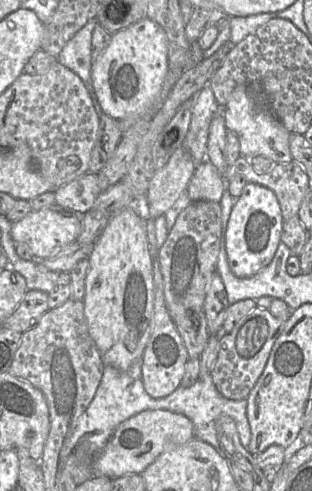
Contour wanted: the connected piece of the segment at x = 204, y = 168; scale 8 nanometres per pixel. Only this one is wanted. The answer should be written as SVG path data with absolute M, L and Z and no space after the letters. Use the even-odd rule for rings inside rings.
M202 162L196 166L186 187L192 201L220 202L225 190L225 179L210 162Z

